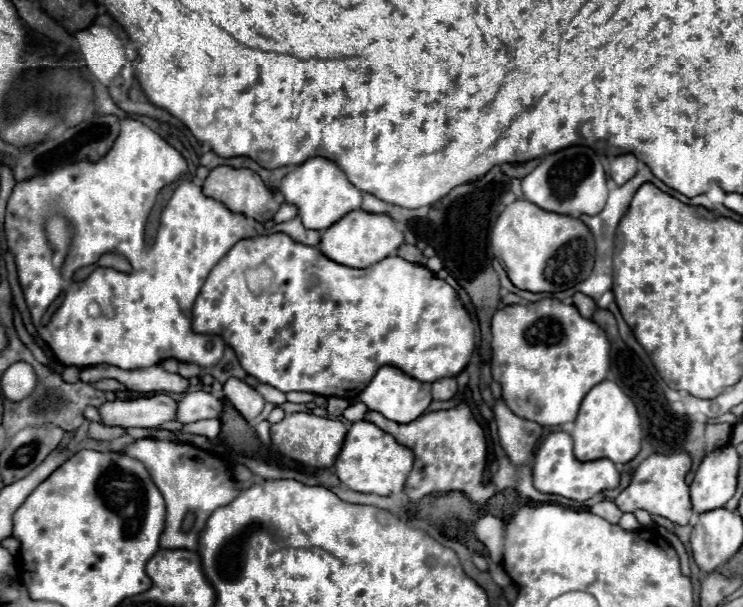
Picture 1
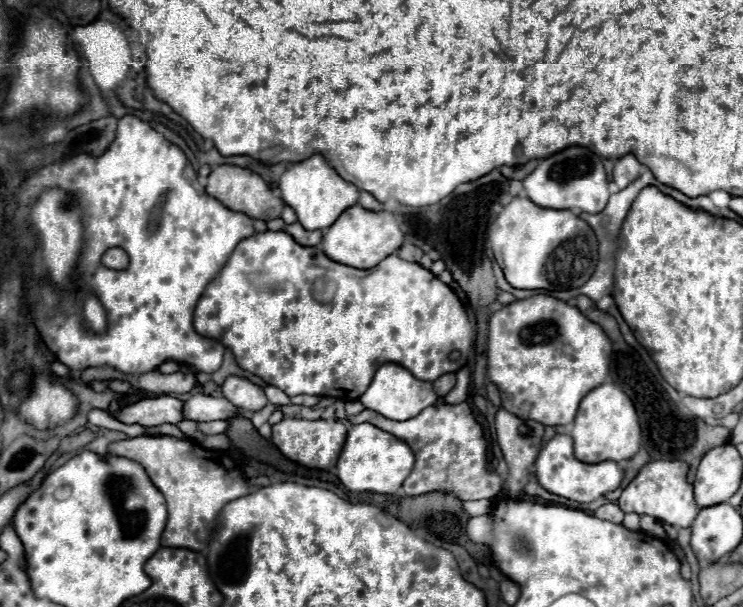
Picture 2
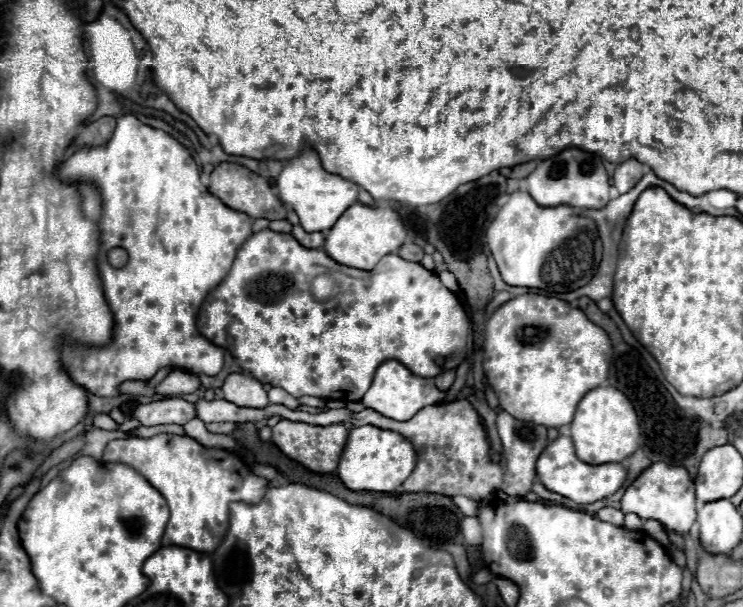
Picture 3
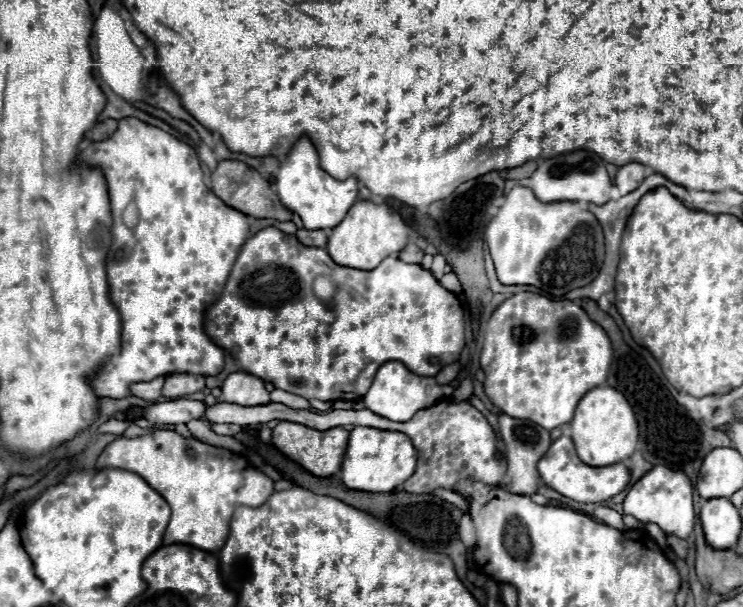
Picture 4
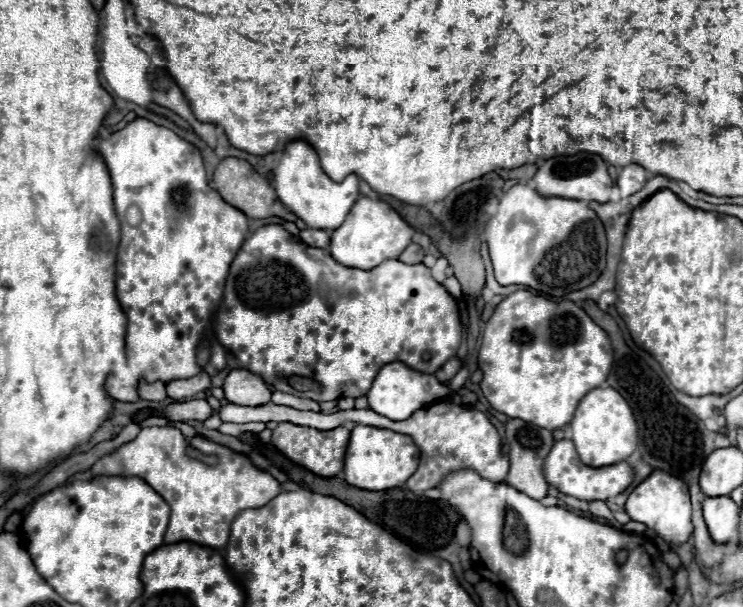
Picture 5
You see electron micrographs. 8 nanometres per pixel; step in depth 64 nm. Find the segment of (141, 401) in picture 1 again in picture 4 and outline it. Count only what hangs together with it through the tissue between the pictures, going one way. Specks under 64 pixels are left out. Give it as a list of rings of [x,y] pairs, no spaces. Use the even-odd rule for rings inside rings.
[[[170,400],[170,402],[156,402],[144,408],[142,418],[154,424],[186,424],[190,420],[204,416],[204,402],[196,400]]]

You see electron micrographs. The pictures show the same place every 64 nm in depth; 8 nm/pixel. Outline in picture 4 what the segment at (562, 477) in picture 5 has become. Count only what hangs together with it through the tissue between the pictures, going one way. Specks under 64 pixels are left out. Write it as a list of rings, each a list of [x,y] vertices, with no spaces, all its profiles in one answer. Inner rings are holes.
[[[560,436],[558,440],[554,440],[548,448],[548,452],[542,456],[542,460],[538,462],[538,472],[542,482],[560,492],[566,498],[572,498],[576,502],[602,502],[602,500],[610,500],[612,496],[620,494],[626,484],[630,482],[630,472],[624,464],[610,464],[610,466],[588,466],[584,464],[574,450],[574,444],[568,436]]]

